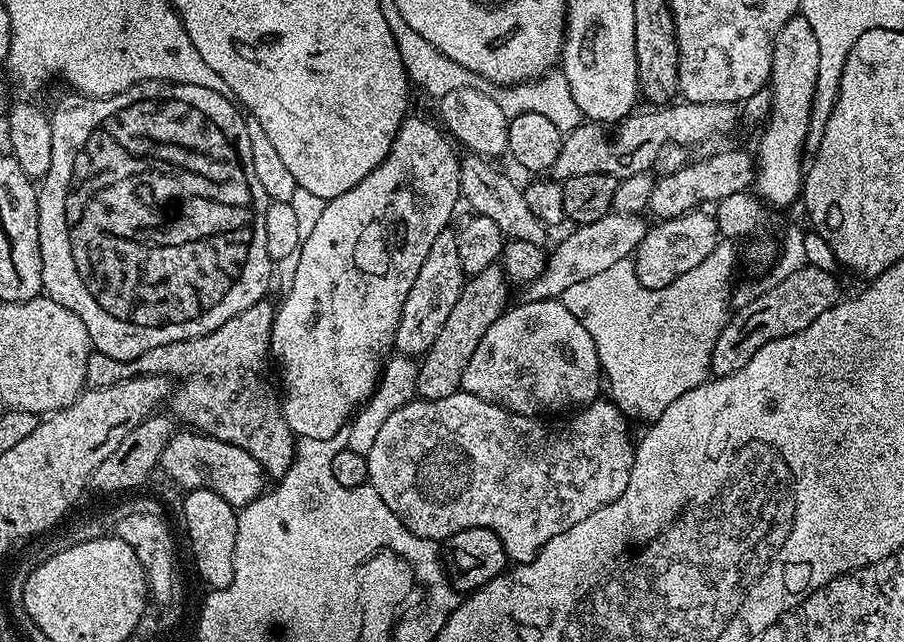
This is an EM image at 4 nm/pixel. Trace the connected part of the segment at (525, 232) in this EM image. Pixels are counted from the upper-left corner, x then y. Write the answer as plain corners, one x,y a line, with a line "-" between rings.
475,154
460,156
460,195
463,203
468,203
475,215
491,218
508,240
543,245
546,225
538,218
534,218
530,206
526,206
523,187
519,183
516,185
506,173
499,172
492,164
495,163

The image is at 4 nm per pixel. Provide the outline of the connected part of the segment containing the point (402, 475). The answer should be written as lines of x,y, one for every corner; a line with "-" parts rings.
463,390
437,400
413,398
406,406
394,410
394,414
390,414
390,418
386,418
382,430
378,430
378,438
374,438
374,446
370,446
370,450
366,454
368,457
368,483
374,490
378,490
378,498
382,498
382,502
386,502
386,506
390,506
393,516
398,517
414,534
427,540
443,542
462,530
471,528
494,530
494,534
498,534
498,538
506,550
509,561
513,565
525,564
540,553
542,546
546,546
546,542
550,542
550,538
562,534
562,530
570,530
570,526
590,518
590,514
594,514
594,510
617,500
622,494
622,490
626,490
626,486
630,482
636,449
634,436
632,440
631,434
628,433
627,422
629,423
629,421
626,419
625,413
620,411
619,406
611,399
597,398
592,403
573,411
569,416
572,417
562,421
561,424
543,424
545,422
543,419
511,412
498,404
491,404
482,398
474,398
474,394

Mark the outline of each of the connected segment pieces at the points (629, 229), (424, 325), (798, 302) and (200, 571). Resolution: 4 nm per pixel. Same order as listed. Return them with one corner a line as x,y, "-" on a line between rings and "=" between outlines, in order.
610,210
594,222
573,227
573,232
550,252
542,274
538,274
538,278
534,278
529,284
523,285
523,303
563,297
564,292
570,290
570,286
575,286
577,282
582,282
582,278
591,278
593,274
599,274
617,262
629,259
650,227
649,221
646,222
643,218
640,214
=
452,230
440,232
438,238
434,238
434,243
430,246
421,269
418,270
414,286
410,288
406,302
403,303
393,340
393,345
401,355
420,356
427,351
448,319
465,281
466,277
458,259
456,232
=
814,264
802,270
794,270
790,278
782,278
782,282
754,298
754,302
735,309
729,315
722,334
718,334
718,342
714,342
711,375
729,376
742,370
742,366
746,366
756,351
766,346
766,342
774,342
783,336
798,334
798,330
806,330
810,322
839,303
841,296
840,286
830,271
=
194,488
187,493
184,500
184,528
188,531
188,540
192,543
192,560
196,563
196,572
209,585
209,589
228,588
234,578
234,542
238,534
238,522
236,521
237,509
226,503
214,490

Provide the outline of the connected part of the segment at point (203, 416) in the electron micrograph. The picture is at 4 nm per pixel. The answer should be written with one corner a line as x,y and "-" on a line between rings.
265,298
254,302
254,306
246,306
242,314
234,314
230,322
222,322
218,330
205,336
190,338
182,342
170,342
162,346
154,346
154,350
146,350
137,360
111,360
106,354
93,350
88,355
86,374
93,385
117,384
119,380
131,380
134,376
188,376
180,385
175,385
170,396
171,415
177,421
185,420
185,425
191,426
205,436
213,436
222,442
230,442
246,454
253,456
264,471
265,477
279,478
296,457
297,437
293,436
290,426
284,417
282,400
272,393
268,385
268,376
264,371
270,364
270,349
272,347
272,327
276,317
277,305
271,299

